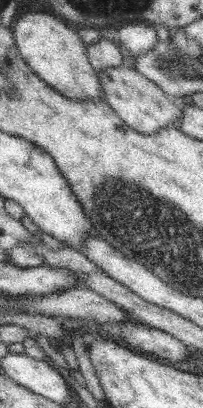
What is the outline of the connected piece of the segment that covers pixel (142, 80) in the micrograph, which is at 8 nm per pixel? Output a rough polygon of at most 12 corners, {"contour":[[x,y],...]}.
{"contour":[[136,69],[99,70],[104,100],[151,135],[182,111]]}

